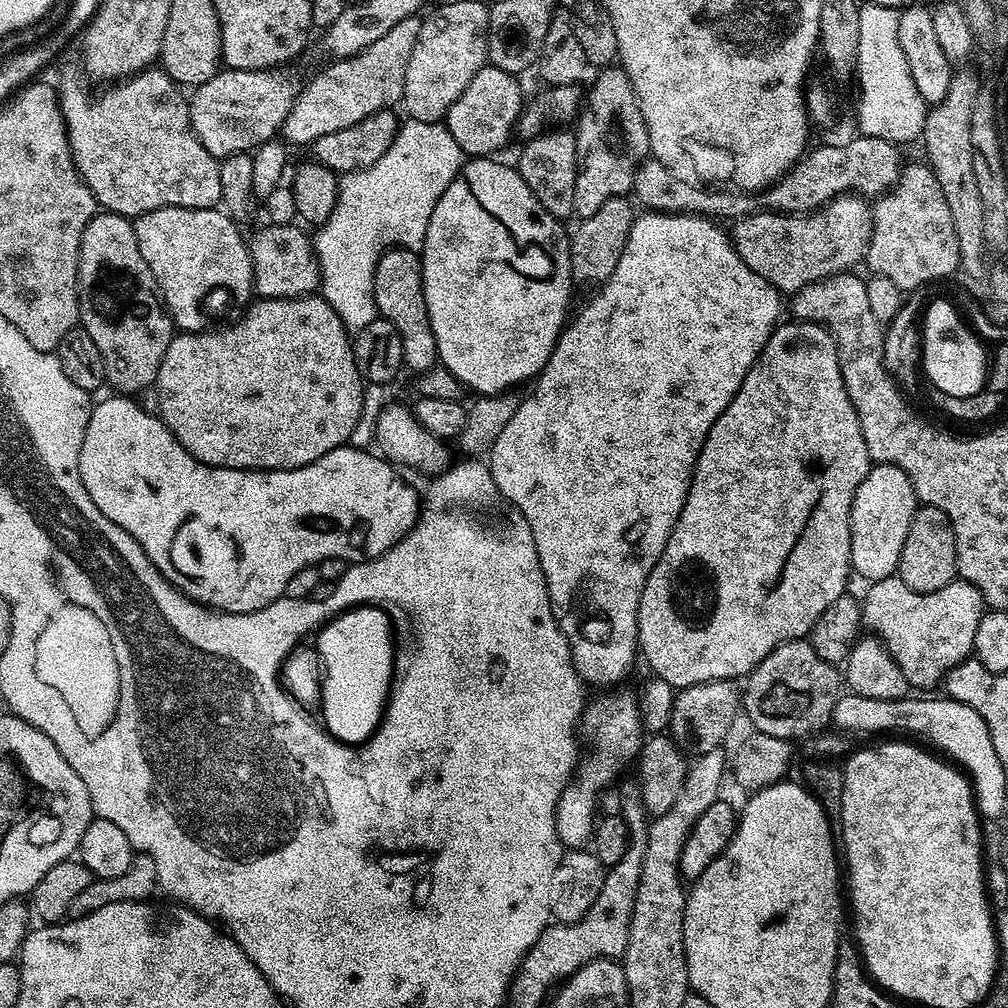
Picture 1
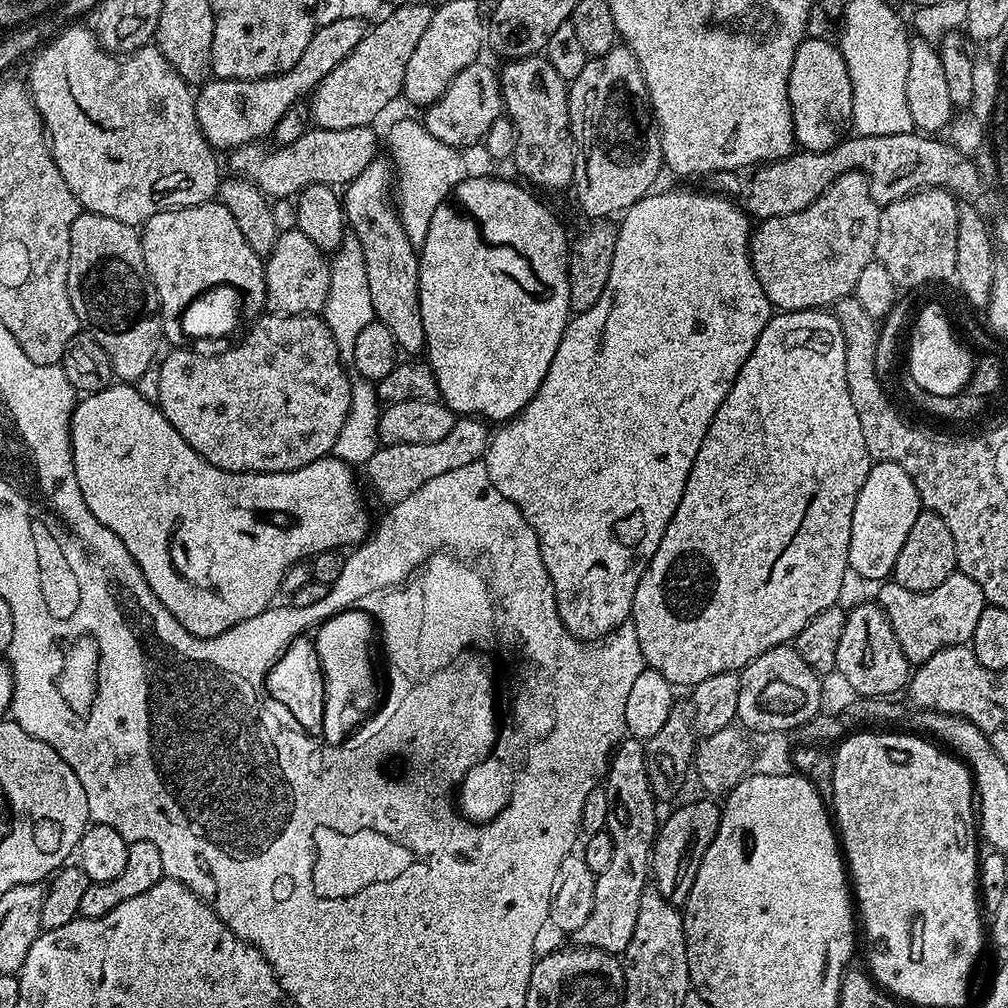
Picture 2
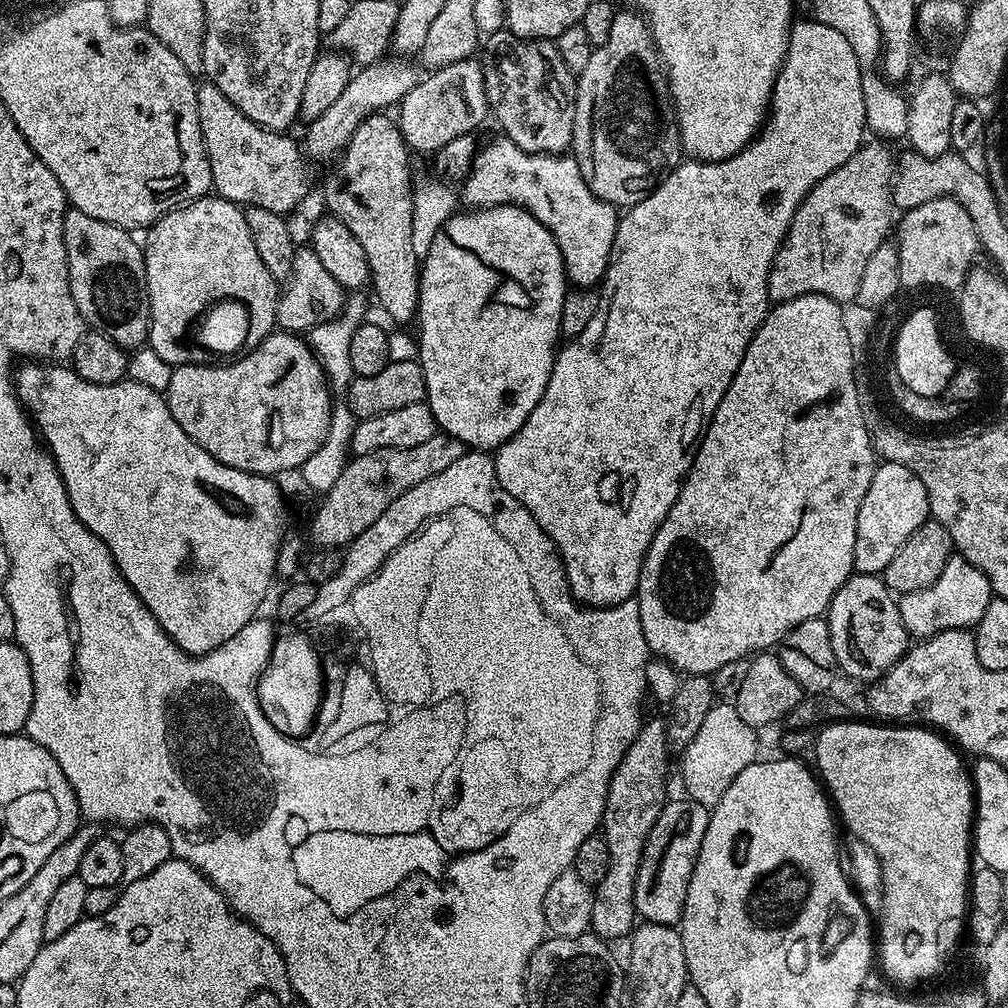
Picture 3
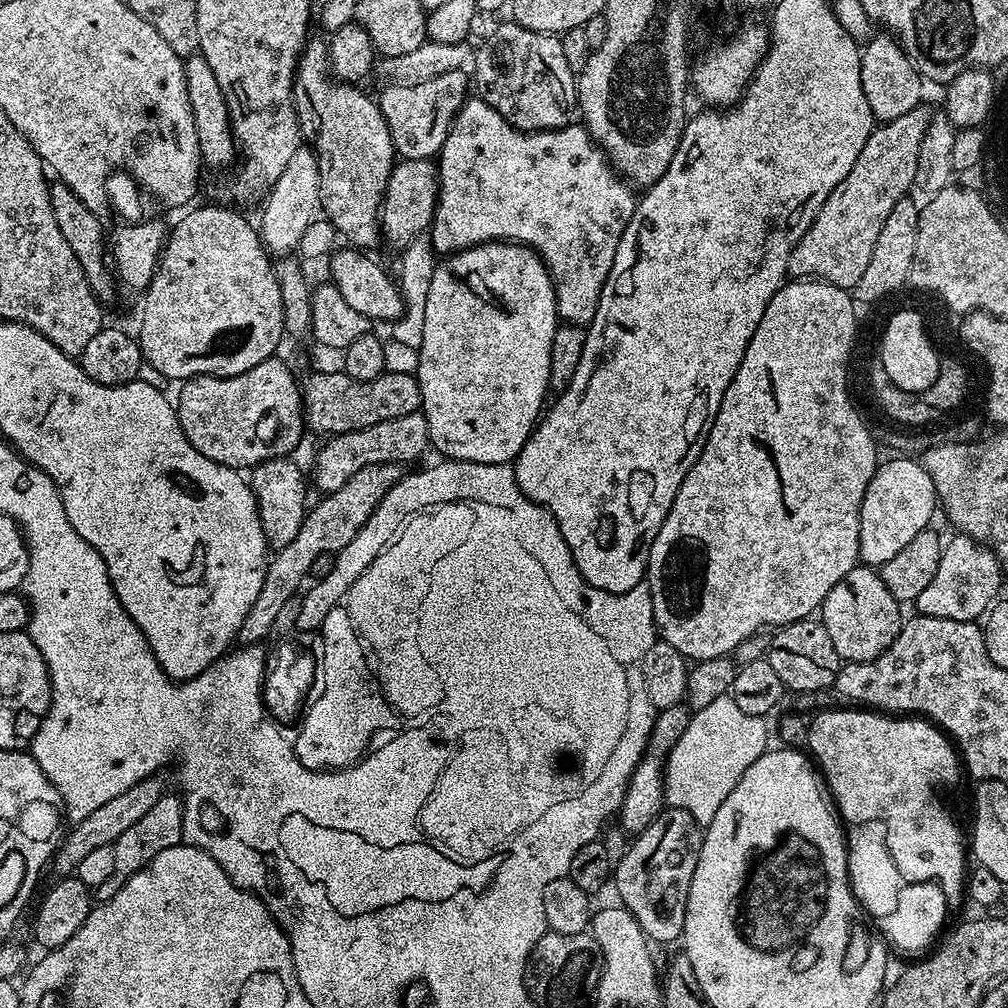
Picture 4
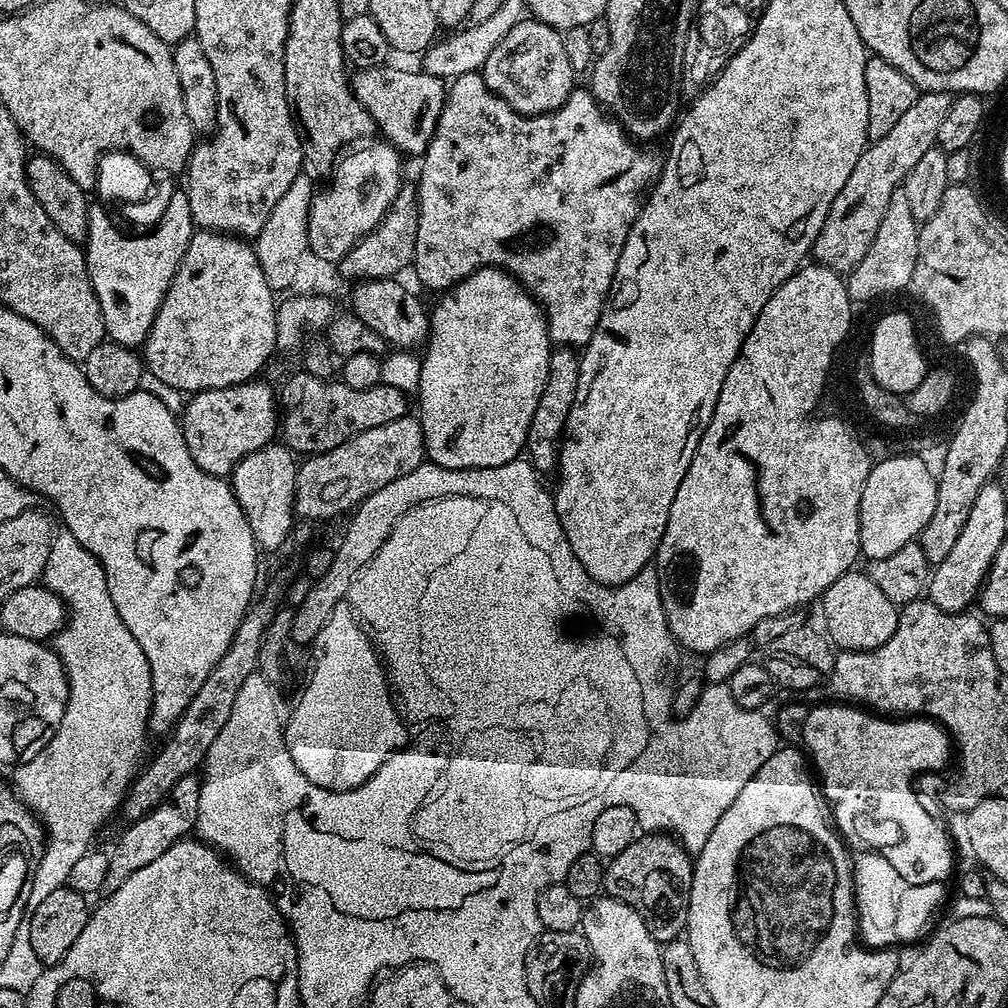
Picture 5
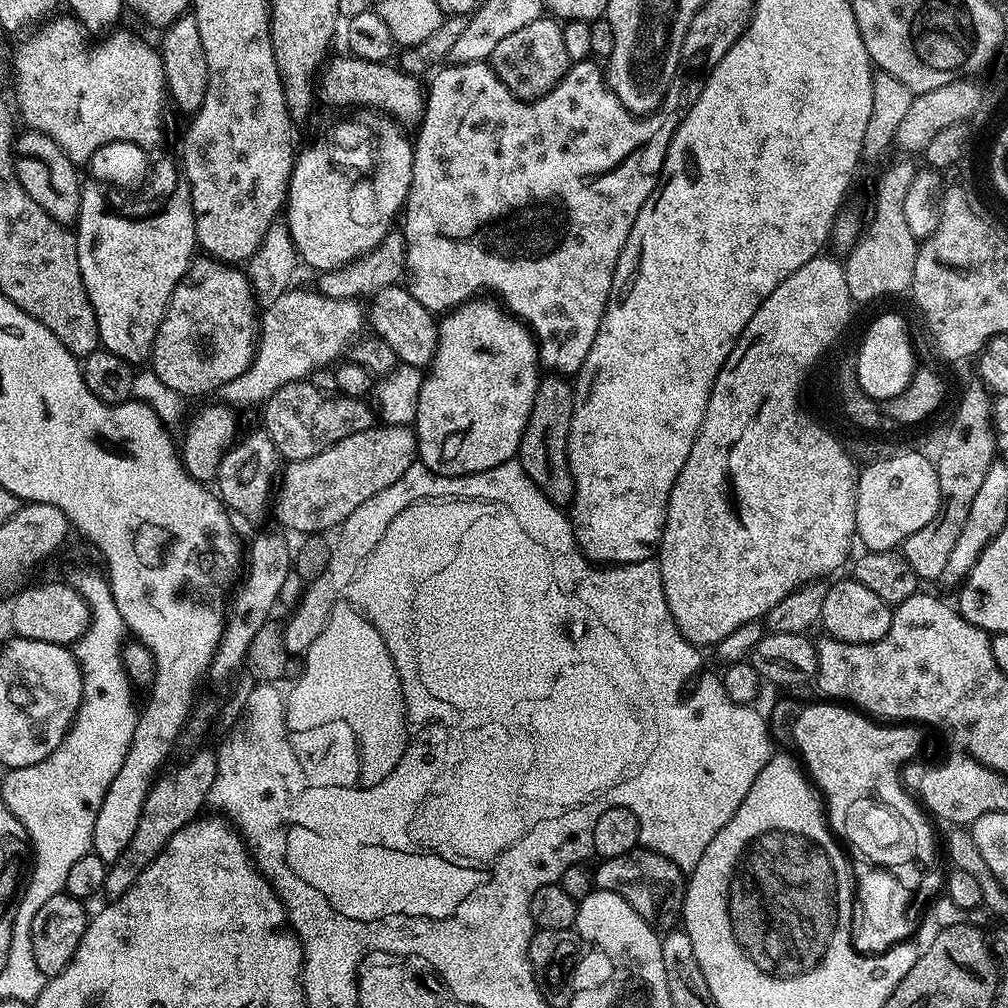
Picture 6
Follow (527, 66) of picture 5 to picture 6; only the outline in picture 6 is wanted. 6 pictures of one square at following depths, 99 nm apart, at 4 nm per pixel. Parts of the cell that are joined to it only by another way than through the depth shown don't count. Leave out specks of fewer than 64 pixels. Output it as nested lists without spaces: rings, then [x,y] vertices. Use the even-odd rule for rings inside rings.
[[[541,18],[530,22],[530,26],[522,26],[522,30],[514,30],[514,34],[502,38],[502,42],[494,46],[490,67],[520,100],[537,100],[544,96],[566,75],[570,67],[566,45],[562,43],[561,25],[555,19]]]

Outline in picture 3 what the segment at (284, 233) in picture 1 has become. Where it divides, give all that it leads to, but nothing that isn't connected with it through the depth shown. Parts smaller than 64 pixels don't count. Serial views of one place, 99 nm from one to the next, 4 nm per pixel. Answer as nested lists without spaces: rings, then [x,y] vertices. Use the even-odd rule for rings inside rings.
[[[297,247],[293,258],[292,273],[283,285],[280,294],[276,311],[277,325],[283,331],[304,334],[337,319],[343,313],[345,303],[345,288],[327,272],[326,266],[322,266],[318,254],[314,254],[311,247]]]

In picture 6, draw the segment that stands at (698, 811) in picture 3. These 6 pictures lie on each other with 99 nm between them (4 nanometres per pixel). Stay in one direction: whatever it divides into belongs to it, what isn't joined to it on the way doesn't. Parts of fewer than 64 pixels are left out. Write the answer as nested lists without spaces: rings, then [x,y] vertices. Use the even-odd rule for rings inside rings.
[[[635,850],[621,857],[601,859],[597,864],[597,868],[594,868],[595,887],[599,891],[613,892],[626,898],[626,902],[630,902],[630,906],[634,906],[634,910],[638,910],[638,914],[642,914],[649,924],[668,930],[675,925],[672,924],[675,920],[677,923],[681,919],[686,880],[680,869],[665,856],[647,850]]]

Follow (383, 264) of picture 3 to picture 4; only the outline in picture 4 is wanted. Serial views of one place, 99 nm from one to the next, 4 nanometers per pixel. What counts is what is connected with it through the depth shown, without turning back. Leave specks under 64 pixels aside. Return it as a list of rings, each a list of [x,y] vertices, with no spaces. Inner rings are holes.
[[[309,39],[304,45],[298,61],[294,77],[295,83],[304,91],[308,104],[314,115],[320,119],[320,137],[314,143],[320,162],[320,208],[323,215],[333,225],[338,226],[341,233],[349,236],[349,241],[372,240],[378,236],[378,221],[381,214],[381,204],[384,203],[384,192],[387,180],[390,178],[393,165],[398,160],[395,145],[392,144],[390,126],[382,114],[379,103],[368,96],[363,96],[351,83],[330,78],[328,66],[328,46],[322,39]]]

